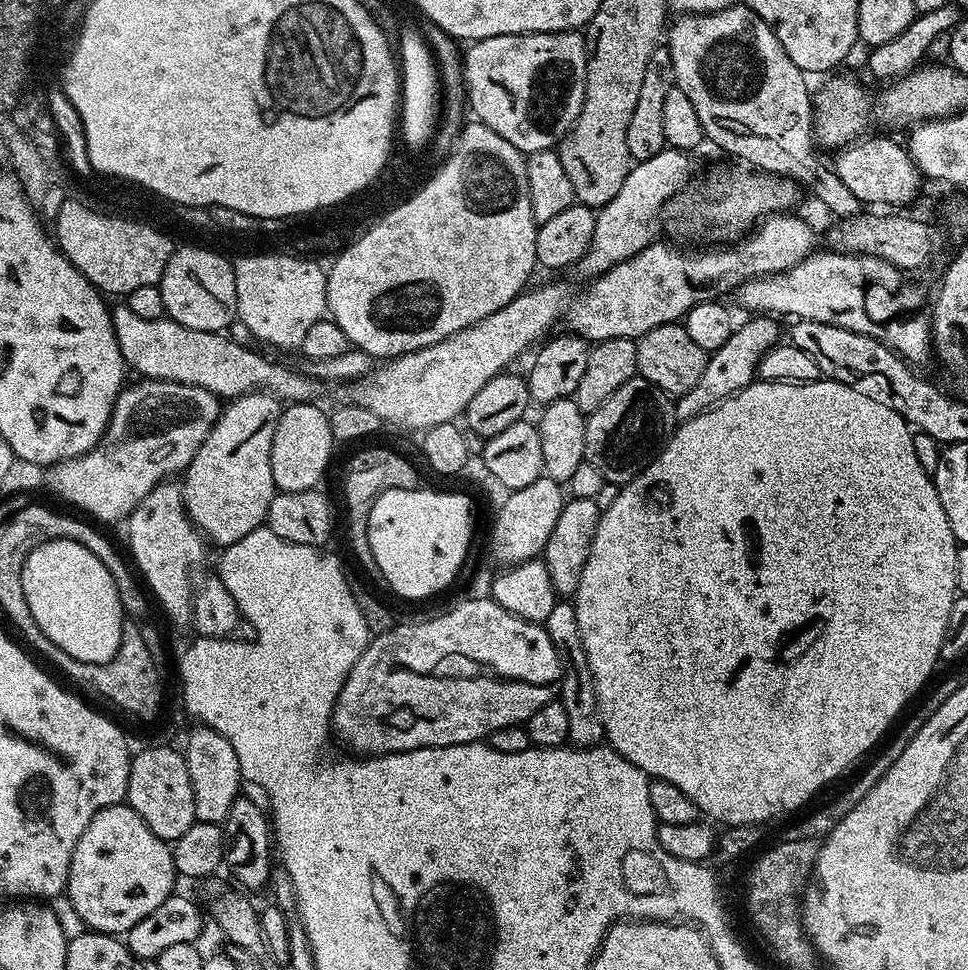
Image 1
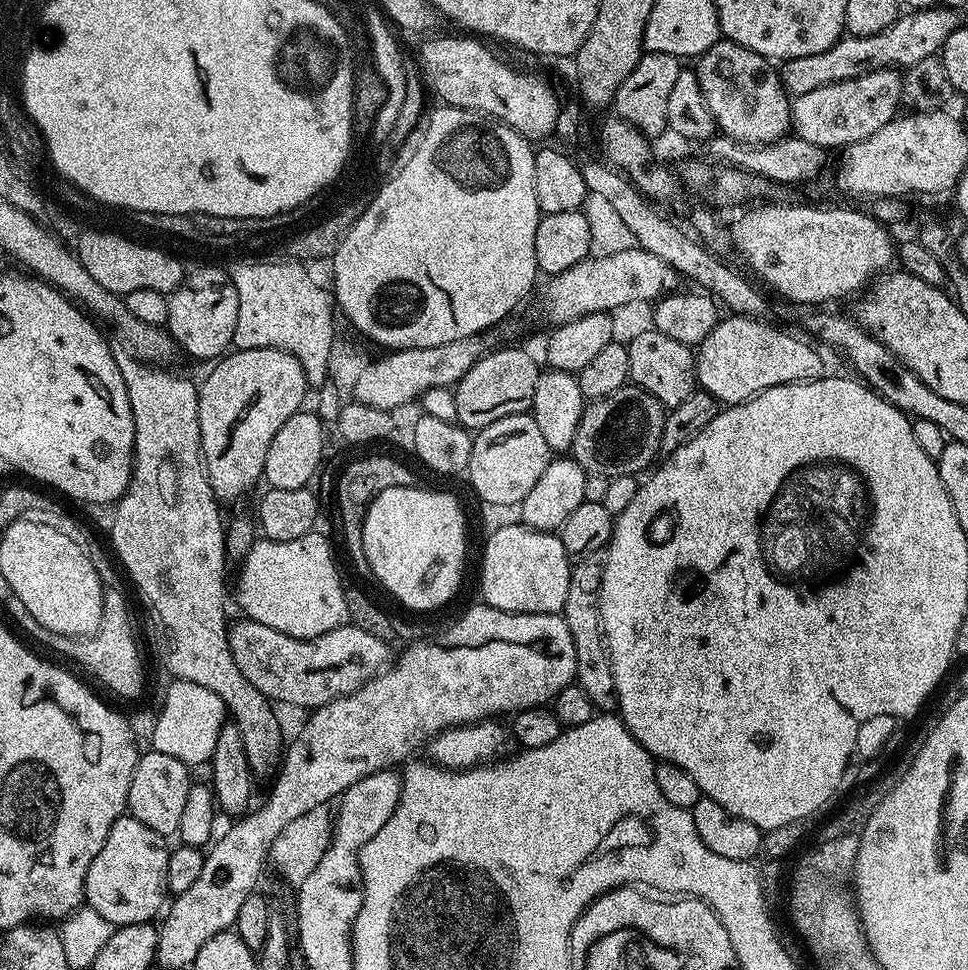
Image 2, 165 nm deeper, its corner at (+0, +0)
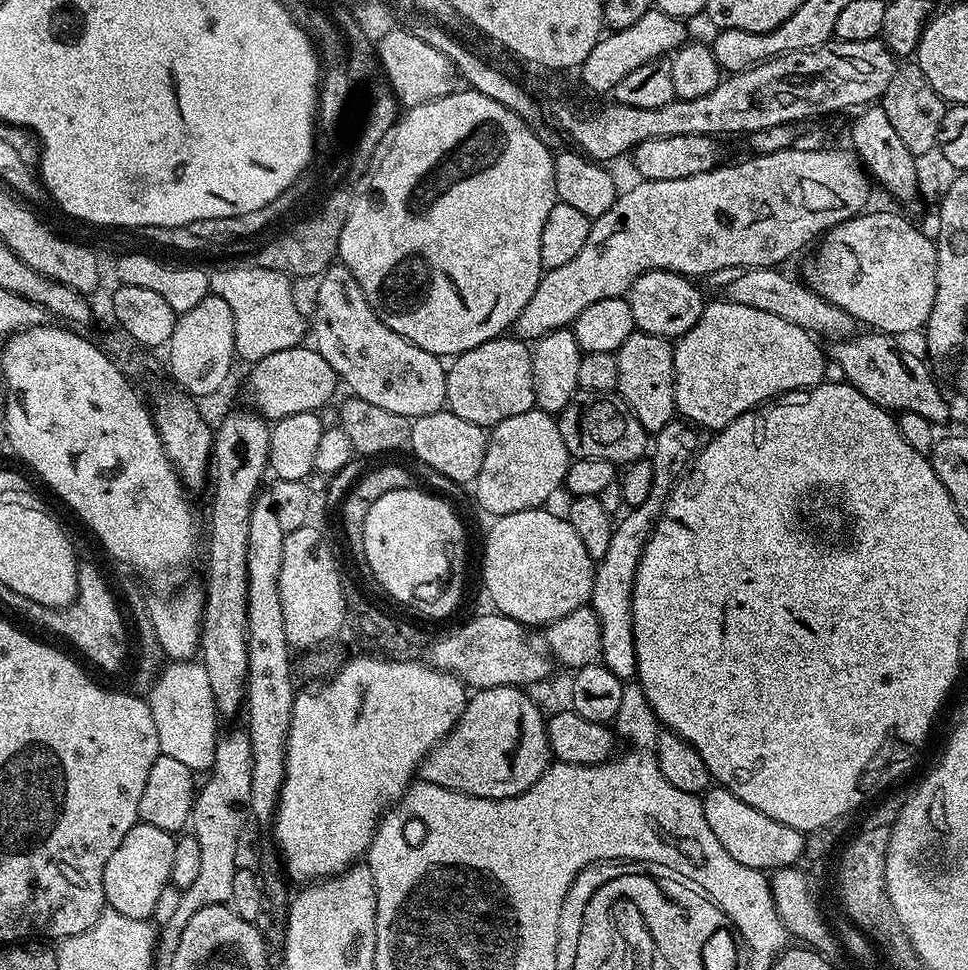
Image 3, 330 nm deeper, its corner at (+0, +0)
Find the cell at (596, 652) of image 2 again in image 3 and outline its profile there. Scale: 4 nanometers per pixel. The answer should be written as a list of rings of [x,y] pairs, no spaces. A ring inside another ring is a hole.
[[[673,418],[666,426],[662,426],[660,432],[655,433],[650,444],[654,486],[650,486],[650,494],[647,495],[646,502],[642,502],[642,506],[629,508],[619,517],[621,520],[618,520],[612,529],[610,547],[596,564],[590,607],[600,623],[602,634],[600,660],[608,667],[610,674],[614,674],[614,678],[619,680],[631,681],[636,674],[636,651],[632,633],[632,587],[640,556],[644,553],[644,543],[648,540],[652,525],[663,512],[664,504],[668,501],[668,495],[672,492],[677,479],[684,475],[696,453],[705,443],[705,433],[699,427],[680,418]]]

